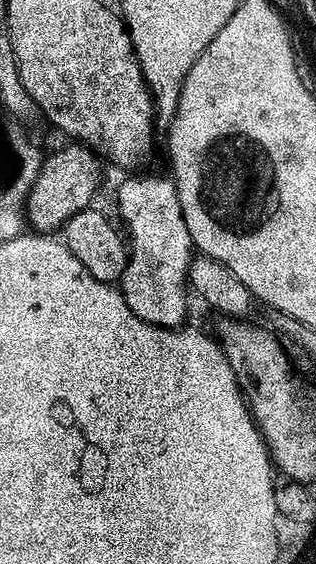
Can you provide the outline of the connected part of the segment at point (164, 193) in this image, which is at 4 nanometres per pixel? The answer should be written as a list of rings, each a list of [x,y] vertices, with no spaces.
[[[168,175],[133,176],[122,182],[117,192],[117,208],[121,211],[123,228],[125,223],[129,250],[129,265],[119,281],[121,295],[143,322],[160,328],[180,329],[189,312],[195,247],[184,222],[177,185]]]

